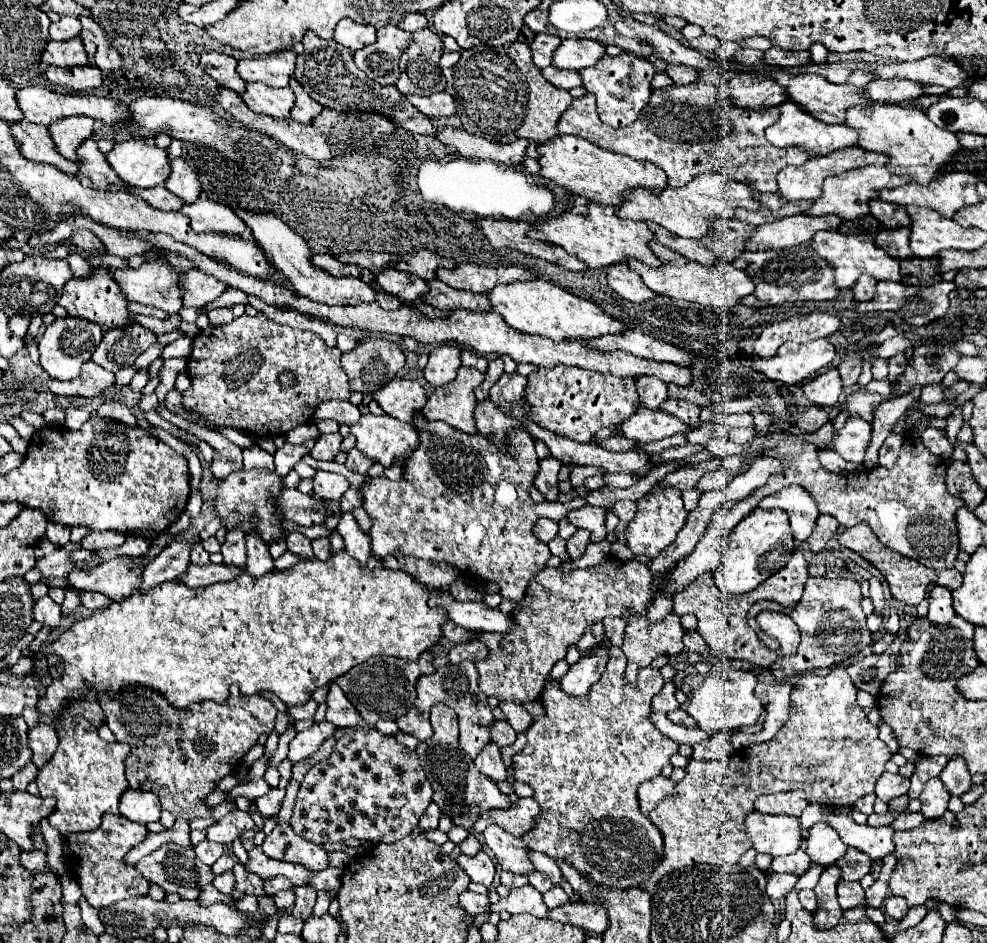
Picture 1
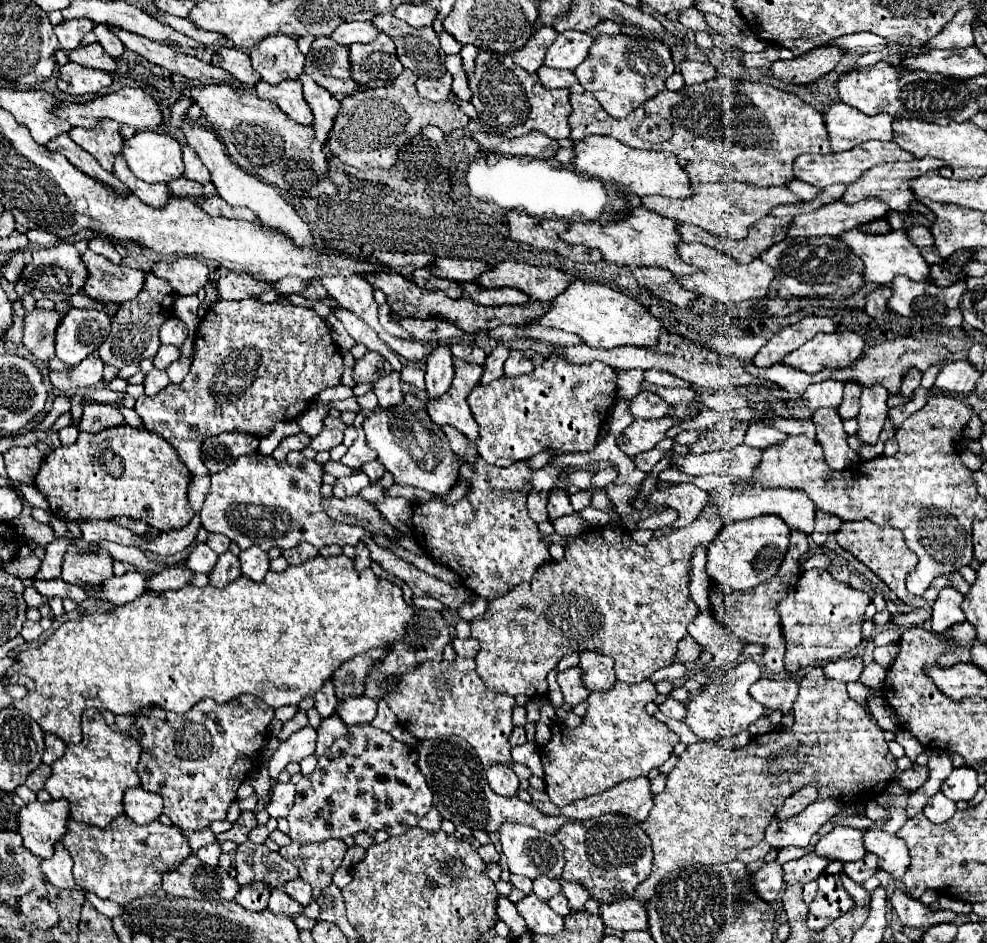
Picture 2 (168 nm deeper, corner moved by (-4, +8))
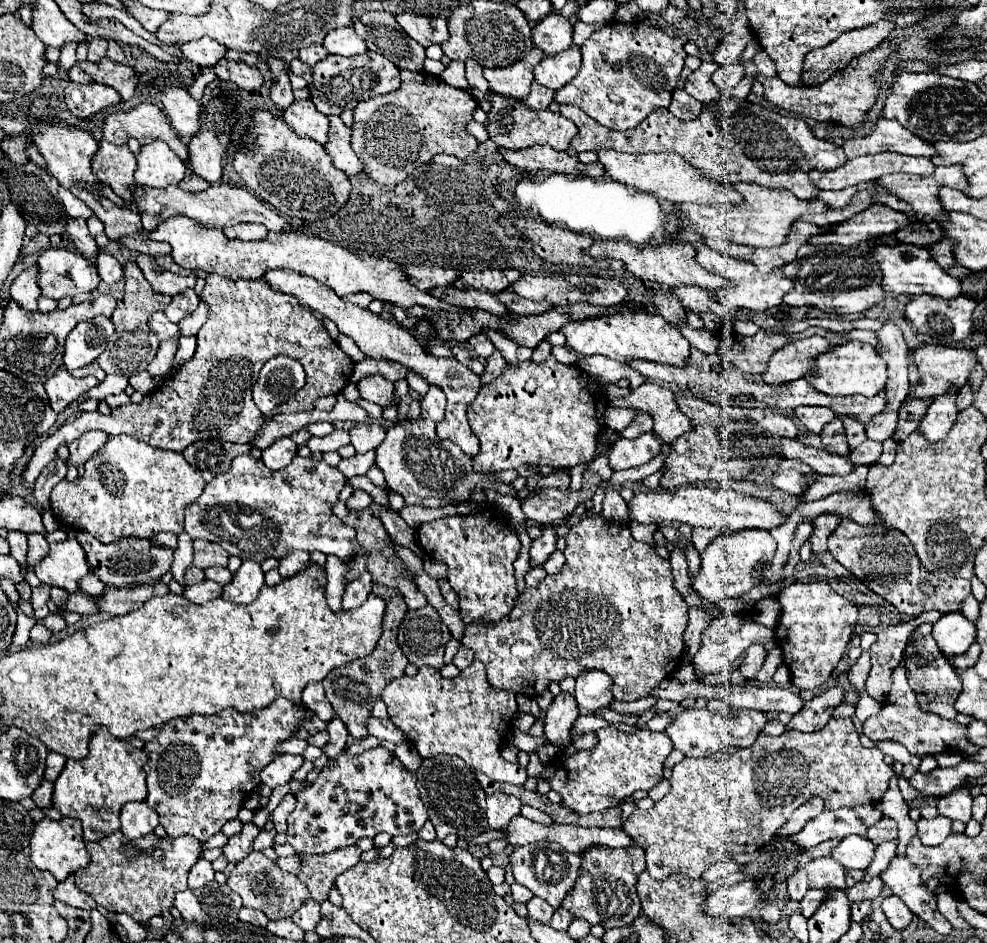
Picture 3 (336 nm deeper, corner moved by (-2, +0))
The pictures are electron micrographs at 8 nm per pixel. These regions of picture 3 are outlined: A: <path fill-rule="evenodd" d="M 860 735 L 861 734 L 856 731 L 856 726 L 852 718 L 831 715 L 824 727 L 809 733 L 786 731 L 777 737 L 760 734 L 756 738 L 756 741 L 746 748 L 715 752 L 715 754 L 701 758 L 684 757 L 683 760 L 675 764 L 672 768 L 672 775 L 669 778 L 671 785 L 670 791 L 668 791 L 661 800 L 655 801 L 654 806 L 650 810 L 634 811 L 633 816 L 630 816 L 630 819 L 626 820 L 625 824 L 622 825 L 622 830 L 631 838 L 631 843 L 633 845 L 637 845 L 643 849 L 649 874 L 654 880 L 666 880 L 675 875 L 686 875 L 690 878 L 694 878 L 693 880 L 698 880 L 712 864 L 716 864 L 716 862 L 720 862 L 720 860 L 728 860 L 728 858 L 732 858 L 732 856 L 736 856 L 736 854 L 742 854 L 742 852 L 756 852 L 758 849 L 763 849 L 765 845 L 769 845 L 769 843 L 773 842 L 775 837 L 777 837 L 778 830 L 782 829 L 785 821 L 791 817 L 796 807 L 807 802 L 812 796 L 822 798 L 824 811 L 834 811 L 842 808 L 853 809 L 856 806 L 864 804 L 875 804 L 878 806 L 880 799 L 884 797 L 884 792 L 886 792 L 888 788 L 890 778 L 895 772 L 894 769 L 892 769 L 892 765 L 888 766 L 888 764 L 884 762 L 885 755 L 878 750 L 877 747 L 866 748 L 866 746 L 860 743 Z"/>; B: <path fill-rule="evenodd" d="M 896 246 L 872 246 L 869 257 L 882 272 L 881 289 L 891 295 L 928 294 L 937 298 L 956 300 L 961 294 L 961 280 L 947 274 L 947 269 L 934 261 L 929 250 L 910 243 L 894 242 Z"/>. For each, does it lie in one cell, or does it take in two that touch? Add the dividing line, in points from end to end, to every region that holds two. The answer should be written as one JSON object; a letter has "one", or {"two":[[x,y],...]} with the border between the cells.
{"A":"one","B":"one"}

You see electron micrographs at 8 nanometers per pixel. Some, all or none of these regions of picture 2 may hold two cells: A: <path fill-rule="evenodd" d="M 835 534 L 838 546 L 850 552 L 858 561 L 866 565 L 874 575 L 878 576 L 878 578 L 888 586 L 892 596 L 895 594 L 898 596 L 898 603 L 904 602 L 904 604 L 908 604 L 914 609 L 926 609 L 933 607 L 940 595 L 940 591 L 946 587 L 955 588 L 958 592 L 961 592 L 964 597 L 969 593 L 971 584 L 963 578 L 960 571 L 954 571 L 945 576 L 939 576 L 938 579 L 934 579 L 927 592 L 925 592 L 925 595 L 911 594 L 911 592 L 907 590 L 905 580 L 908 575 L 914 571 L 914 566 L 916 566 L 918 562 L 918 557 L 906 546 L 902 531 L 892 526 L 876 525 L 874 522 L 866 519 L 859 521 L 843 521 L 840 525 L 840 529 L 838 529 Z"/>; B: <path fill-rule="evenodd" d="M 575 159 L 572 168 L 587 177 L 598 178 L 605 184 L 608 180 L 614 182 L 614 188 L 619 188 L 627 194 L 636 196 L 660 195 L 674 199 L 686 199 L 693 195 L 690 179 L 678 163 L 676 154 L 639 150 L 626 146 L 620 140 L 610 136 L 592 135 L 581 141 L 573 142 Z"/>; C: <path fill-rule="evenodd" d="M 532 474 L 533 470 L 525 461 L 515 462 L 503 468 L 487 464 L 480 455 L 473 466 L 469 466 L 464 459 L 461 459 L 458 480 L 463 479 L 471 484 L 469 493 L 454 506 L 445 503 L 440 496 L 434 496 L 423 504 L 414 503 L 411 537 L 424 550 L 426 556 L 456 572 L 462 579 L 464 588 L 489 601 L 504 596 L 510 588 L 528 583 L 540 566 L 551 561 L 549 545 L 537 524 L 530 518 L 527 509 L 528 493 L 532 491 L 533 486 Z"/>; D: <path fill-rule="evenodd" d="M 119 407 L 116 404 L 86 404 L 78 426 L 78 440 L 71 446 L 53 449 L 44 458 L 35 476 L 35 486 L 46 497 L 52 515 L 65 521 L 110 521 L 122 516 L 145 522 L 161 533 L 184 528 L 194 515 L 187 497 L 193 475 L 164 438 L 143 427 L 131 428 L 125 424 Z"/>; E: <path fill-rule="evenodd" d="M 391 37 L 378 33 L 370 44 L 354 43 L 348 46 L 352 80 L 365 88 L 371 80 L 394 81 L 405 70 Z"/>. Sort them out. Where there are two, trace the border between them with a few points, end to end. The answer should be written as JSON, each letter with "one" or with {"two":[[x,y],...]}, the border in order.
{"A":"one","B":"one","C":"one","D":{"two":[[124,424],[113,425],[96,432],[80,432]]},"E":"one"}

